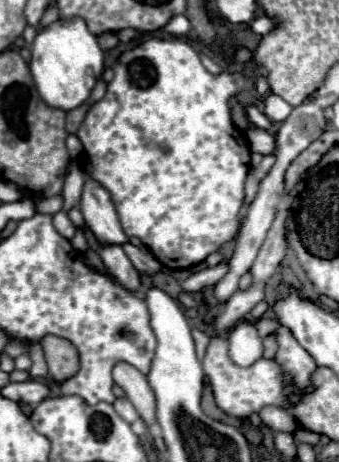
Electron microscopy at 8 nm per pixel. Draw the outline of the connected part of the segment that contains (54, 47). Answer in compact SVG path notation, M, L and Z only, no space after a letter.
M73 18L65 22L57 20L53 22L53 26L39 30L31 54L33 56L31 56L29 70L35 80L37 92L49 106L65 112L87 102L95 82L101 78L103 72L103 50L99 48L97 38L87 30L81 18Z

